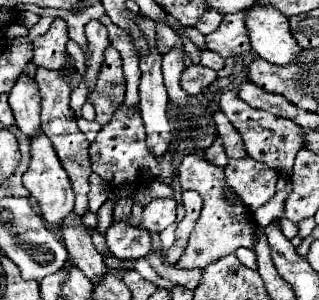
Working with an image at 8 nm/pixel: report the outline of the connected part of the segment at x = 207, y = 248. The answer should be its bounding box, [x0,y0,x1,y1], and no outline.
[178,155,256,269]

